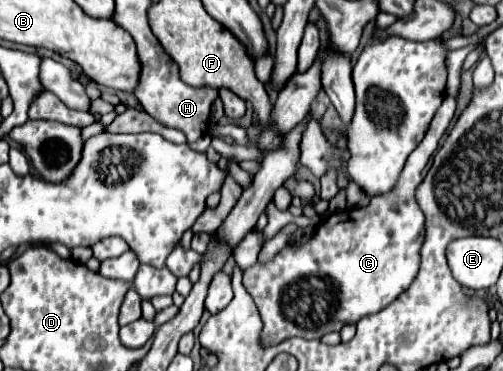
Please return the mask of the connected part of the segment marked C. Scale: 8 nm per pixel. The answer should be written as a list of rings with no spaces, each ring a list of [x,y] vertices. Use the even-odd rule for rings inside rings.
[[[445,97],[443,105],[439,107],[439,113],[435,113],[431,121],[427,137],[423,137],[419,147],[411,153],[397,179],[397,185],[389,193],[375,195],[371,203],[363,209],[345,209],[329,215],[317,225],[311,243],[303,247],[285,247],[267,265],[255,263],[243,273],[243,285],[253,297],[265,325],[263,327],[265,345],[281,343],[287,337],[321,339],[325,333],[341,331],[345,325],[357,323],[361,317],[377,313],[379,309],[387,307],[407,289],[407,285],[413,283],[415,275],[419,273],[419,265],[421,265],[419,251],[425,241],[425,213],[421,211],[415,199],[415,191],[423,181],[421,171],[427,165],[429,157],[435,153],[439,139],[449,127],[453,115],[455,115],[455,99]]]

